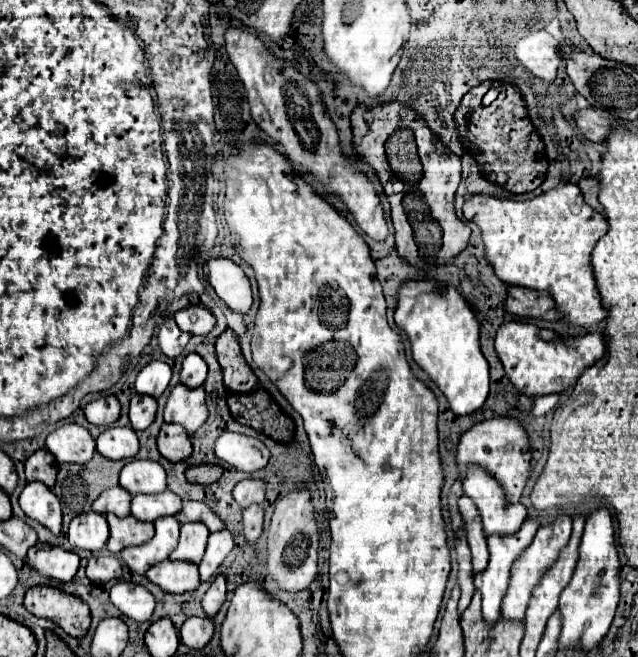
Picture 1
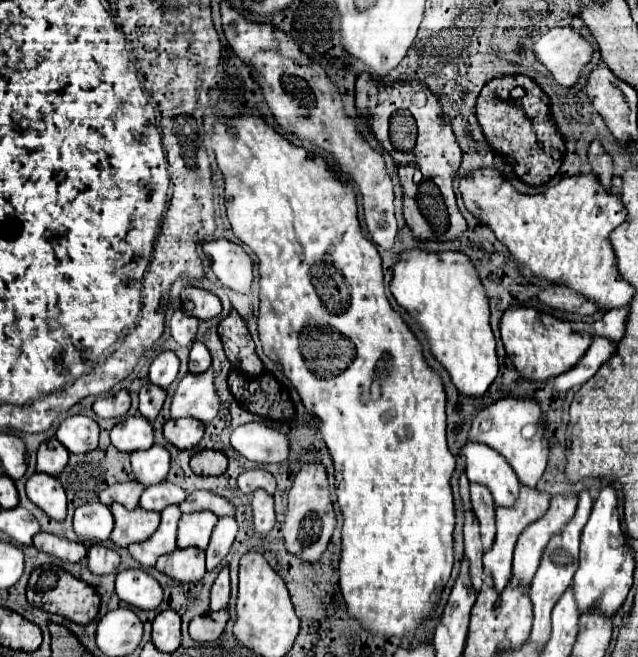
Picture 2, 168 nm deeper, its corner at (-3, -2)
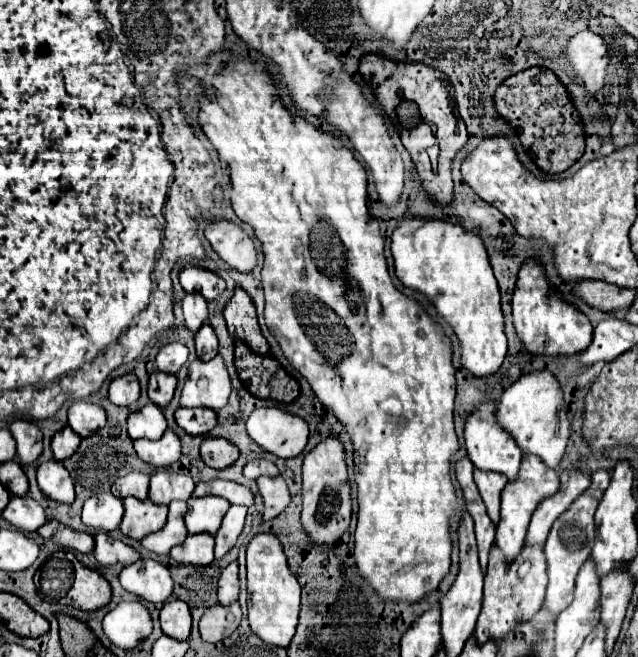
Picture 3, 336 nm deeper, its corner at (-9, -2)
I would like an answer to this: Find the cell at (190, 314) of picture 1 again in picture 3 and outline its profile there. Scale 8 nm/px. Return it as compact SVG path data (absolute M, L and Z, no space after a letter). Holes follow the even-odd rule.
M186 266L180 272L180 284L188 294L202 294L208 302L226 290L226 282L220 276L196 266Z

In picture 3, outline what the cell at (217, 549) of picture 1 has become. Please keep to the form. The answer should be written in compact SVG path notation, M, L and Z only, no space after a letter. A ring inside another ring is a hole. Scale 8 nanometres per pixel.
M230 506L230 510L226 512L222 526L218 530L216 538L216 560L220 560L222 556L226 556L230 552L230 548L236 544L242 528L244 528L244 518L246 518L246 508L243 506Z

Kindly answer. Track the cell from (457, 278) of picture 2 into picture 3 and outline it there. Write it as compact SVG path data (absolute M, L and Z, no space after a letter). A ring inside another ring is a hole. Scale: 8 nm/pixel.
M406 216L392 234L392 254L398 280L432 300L436 312L450 324L460 342L464 370L476 378L496 374L506 356L504 318L498 282L480 238L460 226Z

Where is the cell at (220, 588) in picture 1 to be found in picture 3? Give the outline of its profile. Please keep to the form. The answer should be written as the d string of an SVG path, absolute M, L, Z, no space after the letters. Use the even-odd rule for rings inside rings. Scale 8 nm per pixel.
M232 562L220 574L218 602L222 606L230 606L232 602L238 600L238 592L240 592L240 586L238 586L238 562Z

